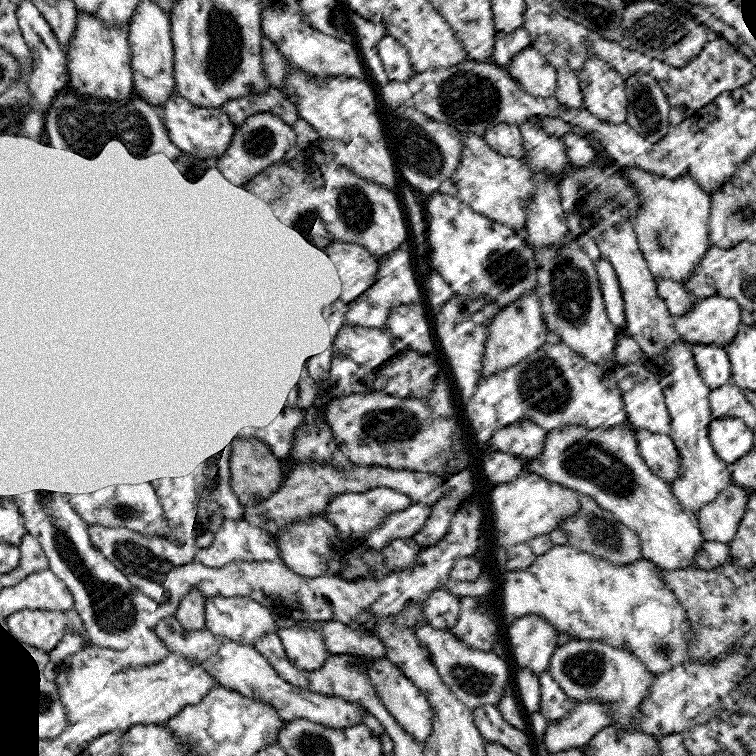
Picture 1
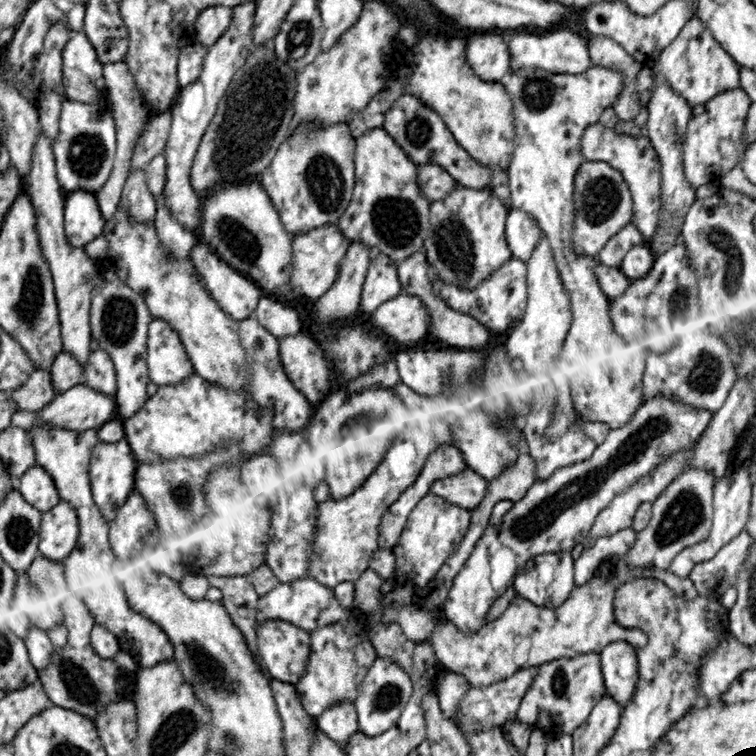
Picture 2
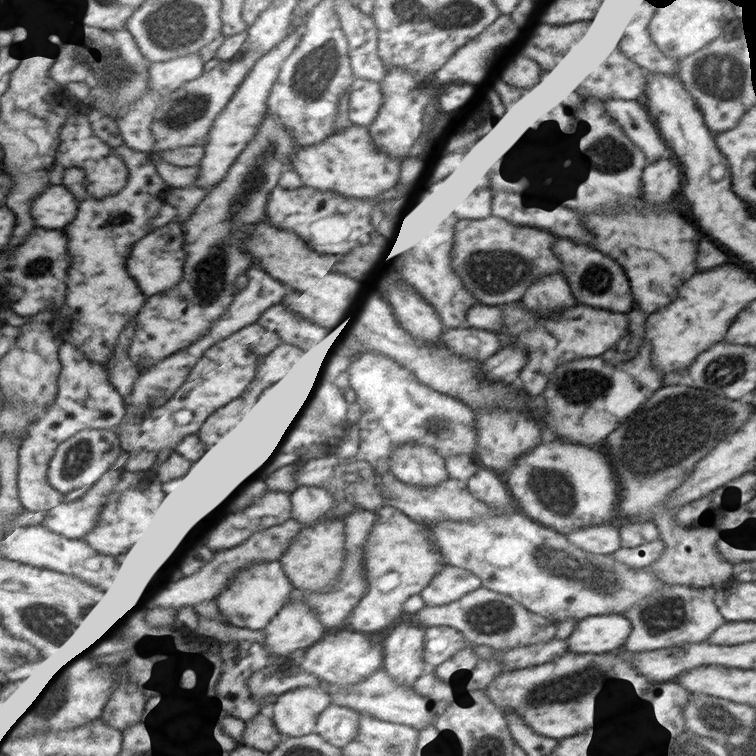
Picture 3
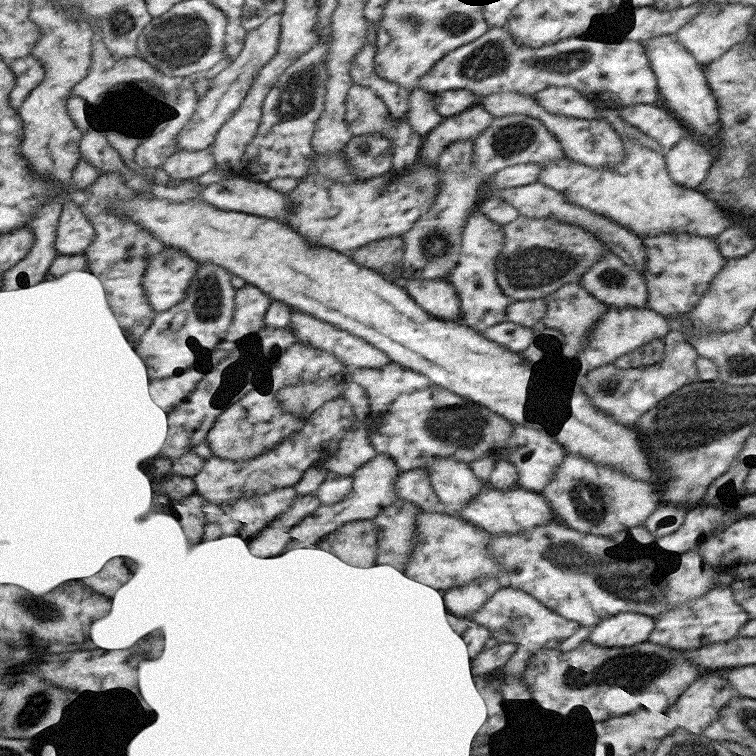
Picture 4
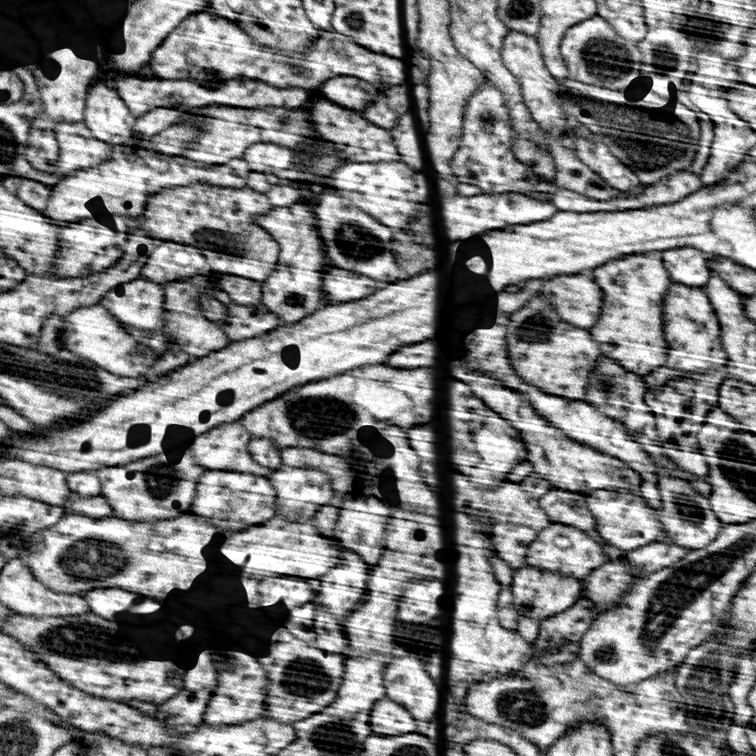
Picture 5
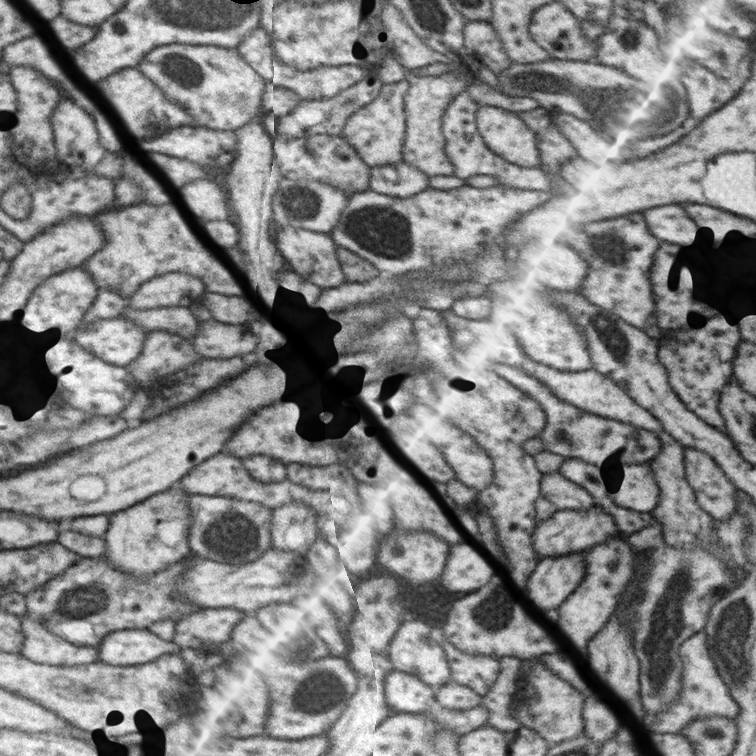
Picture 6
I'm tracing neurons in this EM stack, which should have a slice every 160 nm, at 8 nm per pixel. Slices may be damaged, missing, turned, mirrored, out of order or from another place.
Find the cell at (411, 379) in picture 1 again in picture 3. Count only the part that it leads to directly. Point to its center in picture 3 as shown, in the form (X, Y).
(415, 465)

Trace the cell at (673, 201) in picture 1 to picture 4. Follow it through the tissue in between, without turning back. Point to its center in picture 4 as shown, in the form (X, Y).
(574, 682)

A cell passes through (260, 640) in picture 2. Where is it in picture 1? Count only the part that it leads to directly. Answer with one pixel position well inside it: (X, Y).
(528, 643)

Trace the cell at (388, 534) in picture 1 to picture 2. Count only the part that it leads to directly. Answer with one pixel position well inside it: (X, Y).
(466, 490)

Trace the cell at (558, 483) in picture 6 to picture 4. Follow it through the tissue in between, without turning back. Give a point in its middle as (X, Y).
(221, 482)

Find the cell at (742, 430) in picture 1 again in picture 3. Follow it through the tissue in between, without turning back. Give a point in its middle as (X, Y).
(294, 715)

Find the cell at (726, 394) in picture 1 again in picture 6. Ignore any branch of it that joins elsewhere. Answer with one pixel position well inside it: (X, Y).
(408, 742)

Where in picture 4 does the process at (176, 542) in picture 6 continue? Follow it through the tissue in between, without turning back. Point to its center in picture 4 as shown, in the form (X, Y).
(593, 499)

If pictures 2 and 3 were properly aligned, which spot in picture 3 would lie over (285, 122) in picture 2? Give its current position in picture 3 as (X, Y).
(642, 409)

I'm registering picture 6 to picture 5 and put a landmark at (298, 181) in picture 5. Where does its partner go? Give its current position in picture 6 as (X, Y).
(251, 221)

